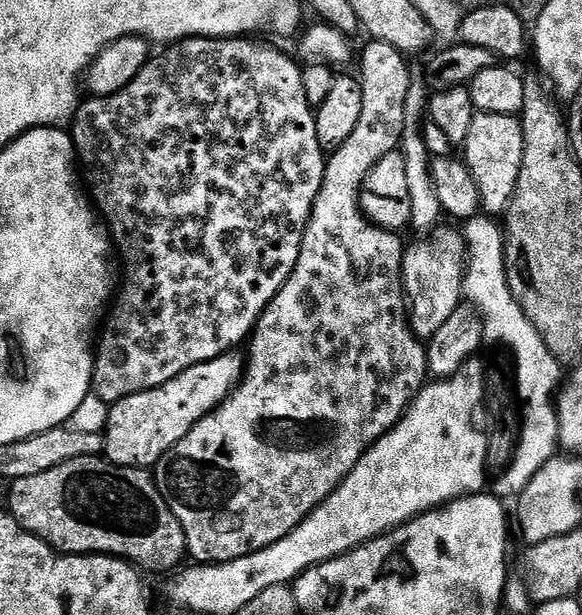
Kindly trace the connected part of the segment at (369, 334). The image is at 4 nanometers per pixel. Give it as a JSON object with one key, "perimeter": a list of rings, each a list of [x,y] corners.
{"perimeter":[[[370,40],[365,50],[360,50],[361,73],[359,80],[363,91],[363,111],[359,114],[359,123],[355,123],[355,131],[351,131],[351,139],[328,154],[325,162],[325,174],[319,195],[313,204],[309,222],[303,235],[303,243],[299,251],[299,259],[295,263],[295,271],[287,279],[287,283],[275,295],[275,299],[257,321],[257,327],[248,342],[247,370],[243,380],[230,393],[227,400],[218,405],[212,413],[208,413],[191,432],[183,438],[174,449],[170,449],[155,466],[155,480],[158,491],[163,495],[167,507],[179,519],[185,532],[185,547],[190,558],[197,563],[222,565],[235,559],[243,559],[243,555],[251,555],[255,551],[263,551],[263,547],[271,547],[271,543],[279,543],[283,535],[291,535],[303,519],[307,519],[335,492],[343,483],[343,479],[359,463],[361,456],[374,445],[383,434],[397,426],[397,422],[405,415],[413,398],[425,388],[429,372],[429,354],[426,346],[414,336],[407,322],[407,302],[401,283],[401,258],[406,256],[407,249],[401,246],[396,232],[380,229],[366,220],[361,212],[359,192],[366,175],[383,159],[383,155],[394,152],[405,136],[405,104],[409,101],[409,65],[406,54],[400,53],[391,43]]]}

